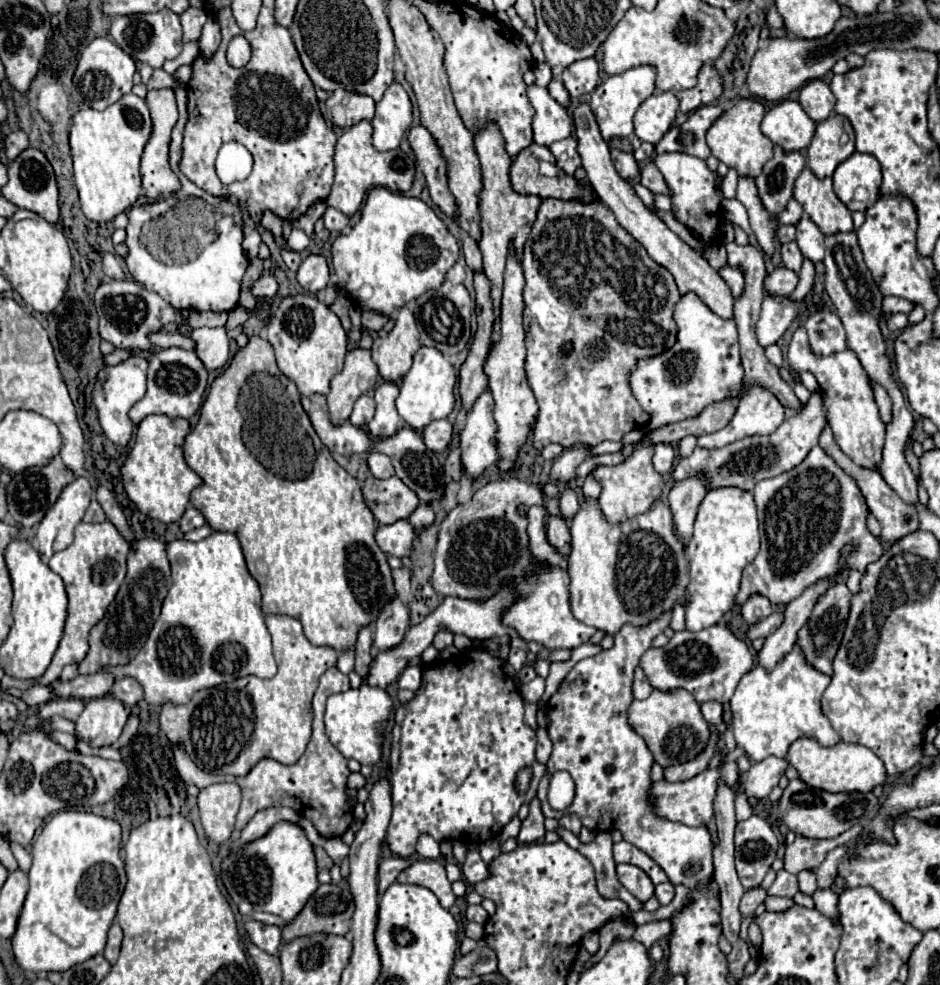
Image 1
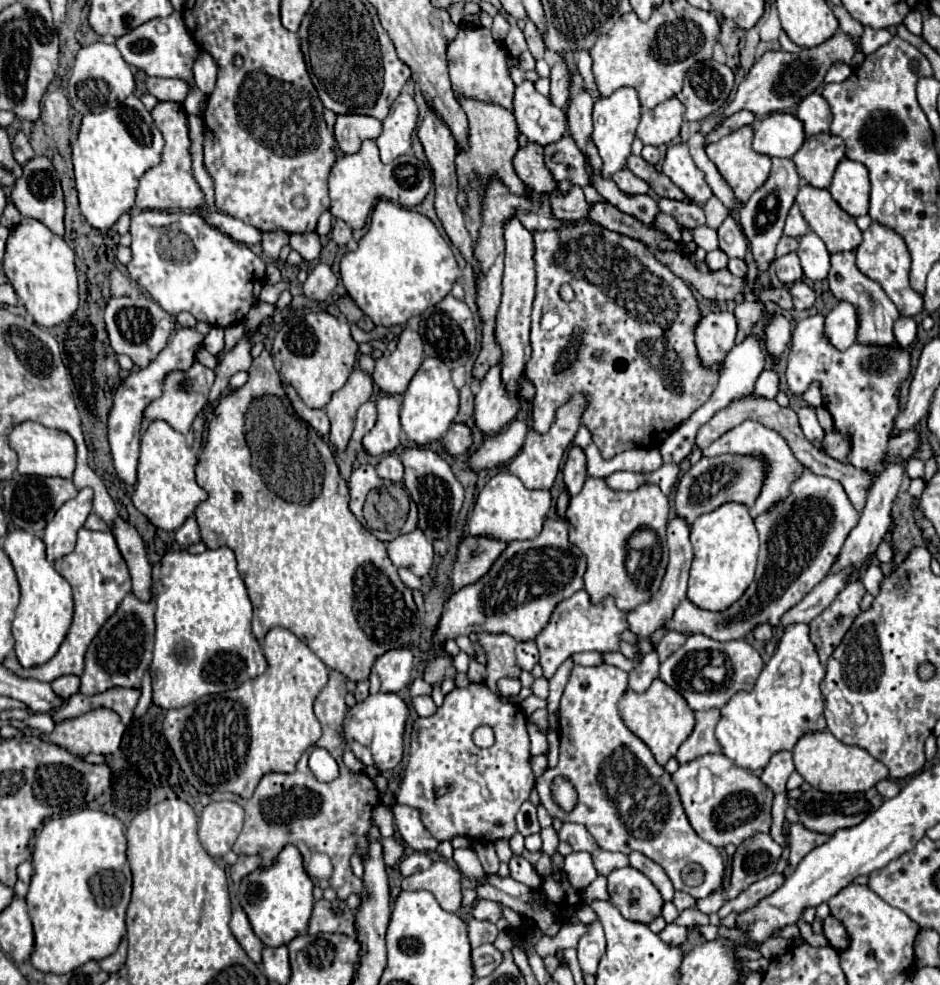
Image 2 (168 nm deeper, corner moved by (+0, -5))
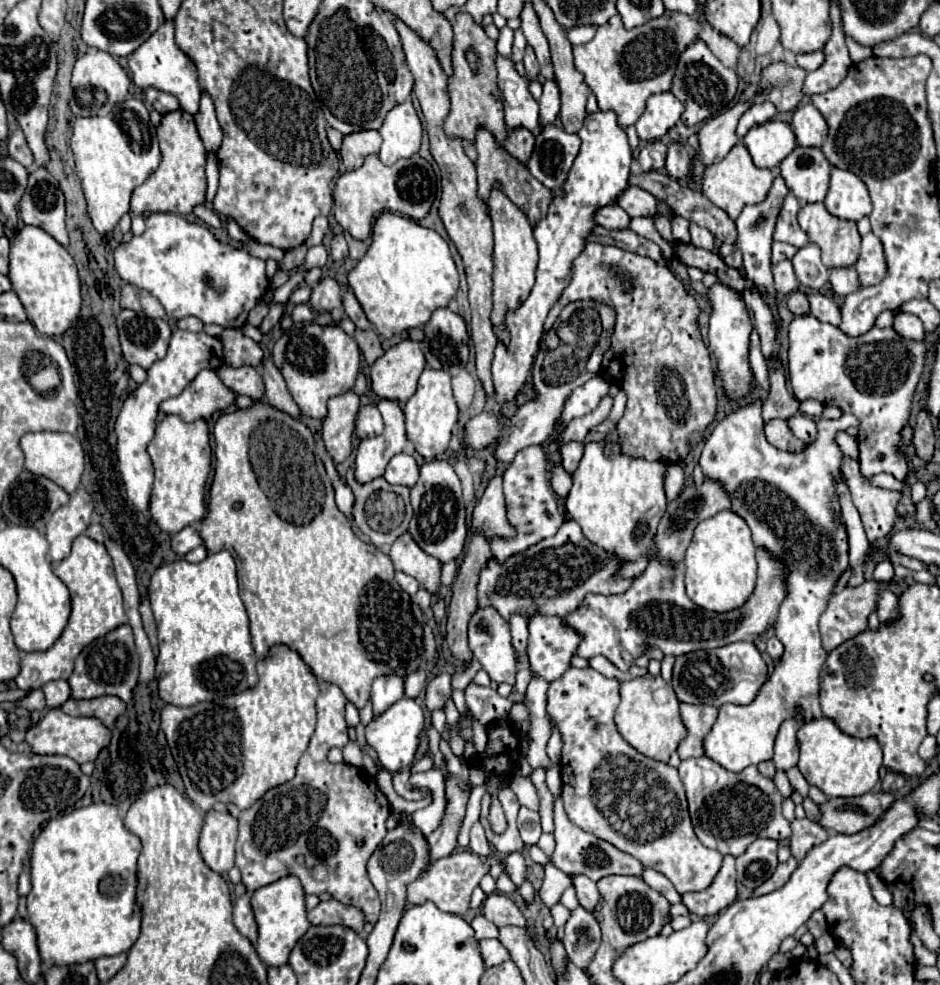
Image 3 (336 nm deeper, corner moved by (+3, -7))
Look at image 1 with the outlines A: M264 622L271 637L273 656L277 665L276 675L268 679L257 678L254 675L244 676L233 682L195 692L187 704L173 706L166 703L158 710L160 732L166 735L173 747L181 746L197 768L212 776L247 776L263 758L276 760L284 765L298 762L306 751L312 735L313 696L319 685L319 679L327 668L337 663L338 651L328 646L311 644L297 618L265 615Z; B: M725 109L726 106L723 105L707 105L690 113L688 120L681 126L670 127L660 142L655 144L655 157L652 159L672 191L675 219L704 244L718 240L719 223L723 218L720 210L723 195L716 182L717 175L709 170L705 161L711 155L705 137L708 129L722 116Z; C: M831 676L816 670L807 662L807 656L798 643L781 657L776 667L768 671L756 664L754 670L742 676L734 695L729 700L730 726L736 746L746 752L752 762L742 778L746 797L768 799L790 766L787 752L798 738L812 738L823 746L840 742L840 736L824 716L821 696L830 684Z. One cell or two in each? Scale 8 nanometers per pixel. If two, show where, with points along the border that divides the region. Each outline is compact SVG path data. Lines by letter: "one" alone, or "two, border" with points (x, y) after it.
A: one
B: two, border (655, 155), (663, 151), (685, 151), (700, 157), (704, 161)
C: two, border (784, 757), (769, 755), (764, 759), (752, 762)

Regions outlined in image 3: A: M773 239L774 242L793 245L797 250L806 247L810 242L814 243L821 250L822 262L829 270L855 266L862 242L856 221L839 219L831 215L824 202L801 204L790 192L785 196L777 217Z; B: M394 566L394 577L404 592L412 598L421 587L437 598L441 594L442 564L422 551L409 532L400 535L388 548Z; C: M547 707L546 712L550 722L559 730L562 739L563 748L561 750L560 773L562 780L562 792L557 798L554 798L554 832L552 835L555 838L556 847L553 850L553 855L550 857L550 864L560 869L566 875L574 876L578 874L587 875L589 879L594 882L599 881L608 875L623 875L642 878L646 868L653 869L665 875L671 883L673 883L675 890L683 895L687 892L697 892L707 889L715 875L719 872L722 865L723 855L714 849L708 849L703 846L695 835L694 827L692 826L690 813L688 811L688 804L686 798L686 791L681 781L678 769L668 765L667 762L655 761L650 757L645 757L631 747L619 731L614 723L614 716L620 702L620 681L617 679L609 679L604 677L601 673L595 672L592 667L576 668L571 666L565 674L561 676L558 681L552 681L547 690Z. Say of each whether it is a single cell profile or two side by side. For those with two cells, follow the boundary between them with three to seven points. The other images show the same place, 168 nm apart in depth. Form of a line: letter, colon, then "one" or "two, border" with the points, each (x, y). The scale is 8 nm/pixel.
A: two, border (802, 204), (797, 212), (797, 222), (807, 235), (809, 242)
B: two, border (395, 571), (401, 570), (410, 574), (420, 586)
C: two, border (561, 794), (563, 810), (574, 824), (632, 854), (645, 868)

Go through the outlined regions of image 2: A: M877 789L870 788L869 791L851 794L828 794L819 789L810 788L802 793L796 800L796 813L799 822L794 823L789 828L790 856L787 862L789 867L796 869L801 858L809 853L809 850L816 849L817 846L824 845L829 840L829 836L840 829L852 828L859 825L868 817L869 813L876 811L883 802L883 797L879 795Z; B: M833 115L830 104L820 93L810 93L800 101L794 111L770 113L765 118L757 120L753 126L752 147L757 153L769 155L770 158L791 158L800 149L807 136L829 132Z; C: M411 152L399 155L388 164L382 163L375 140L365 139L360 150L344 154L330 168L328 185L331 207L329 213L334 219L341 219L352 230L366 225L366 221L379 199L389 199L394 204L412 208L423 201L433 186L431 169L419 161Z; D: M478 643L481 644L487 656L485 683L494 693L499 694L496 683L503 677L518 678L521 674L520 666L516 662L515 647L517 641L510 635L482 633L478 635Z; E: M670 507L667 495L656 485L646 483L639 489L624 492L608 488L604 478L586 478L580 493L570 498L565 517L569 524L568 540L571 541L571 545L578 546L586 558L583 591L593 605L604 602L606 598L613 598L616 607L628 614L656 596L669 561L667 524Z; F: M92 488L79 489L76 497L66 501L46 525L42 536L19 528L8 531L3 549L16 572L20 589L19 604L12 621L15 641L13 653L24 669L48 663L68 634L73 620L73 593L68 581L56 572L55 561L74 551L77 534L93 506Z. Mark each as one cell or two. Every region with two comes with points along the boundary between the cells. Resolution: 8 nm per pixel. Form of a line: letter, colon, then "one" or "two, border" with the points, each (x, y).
A: two, border (798, 822), (812, 831), (829, 835)
B: two, border (794, 111), (797, 118), (803, 124), (803, 131), (807, 135)
C: one
D: one
E: one
F: two, border (41, 536), (46, 558), (52, 564)

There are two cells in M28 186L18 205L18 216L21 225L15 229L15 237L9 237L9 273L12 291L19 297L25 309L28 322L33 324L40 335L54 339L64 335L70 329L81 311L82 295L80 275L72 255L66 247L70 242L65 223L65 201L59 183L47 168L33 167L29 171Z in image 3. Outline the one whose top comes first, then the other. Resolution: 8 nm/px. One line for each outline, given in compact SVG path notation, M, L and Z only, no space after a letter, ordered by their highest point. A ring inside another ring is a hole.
M33 167L29 172L28 186L18 205L20 223L43 229L67 247L70 238L65 228L65 201L58 181L47 168Z
M21 224L14 233L15 237L9 237L9 273L8 279L11 280L12 291L19 297L25 309L28 322L33 324L40 335L52 337L54 339L64 335L70 329L81 311L82 295L80 288L80 275L72 255L66 247L62 247L47 233L39 227Z

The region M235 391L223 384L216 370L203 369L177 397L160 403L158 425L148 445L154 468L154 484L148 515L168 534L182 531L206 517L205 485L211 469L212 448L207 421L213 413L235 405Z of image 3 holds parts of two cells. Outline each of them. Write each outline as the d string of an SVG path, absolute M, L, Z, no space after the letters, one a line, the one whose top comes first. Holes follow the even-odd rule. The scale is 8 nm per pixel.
M203 369L180 395L161 402L159 409L161 415L177 415L186 423L196 419L208 421L213 413L235 405L236 397L235 391L223 384L216 370Z
M164 414L159 417L153 440L148 445L149 456L154 468L154 484L148 515L168 534L182 531L188 525L202 522L206 517L205 485L211 469L212 448L208 423L196 419L192 423L180 417Z

